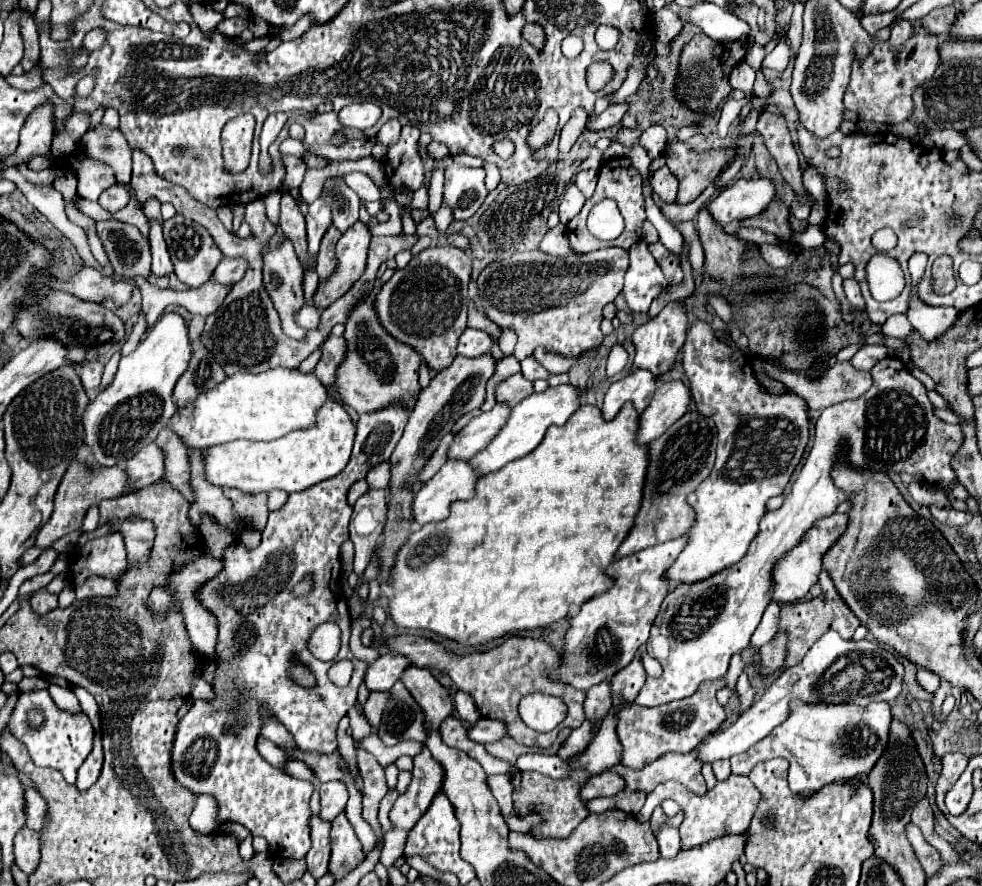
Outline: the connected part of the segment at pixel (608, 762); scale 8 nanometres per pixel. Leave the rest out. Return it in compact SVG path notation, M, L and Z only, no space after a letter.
M610 710L610 714L602 722L596 738L586 748L586 752L580 756L580 760L578 760L580 768L588 770L590 774L600 774L600 772L610 770L612 766L620 764L622 744L616 734L616 722L618 722L618 716L614 714L614 710Z

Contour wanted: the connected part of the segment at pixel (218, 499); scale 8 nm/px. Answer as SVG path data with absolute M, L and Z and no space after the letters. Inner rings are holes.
M190 450L192 452L192 488L196 490L196 506L190 506L190 518L196 524L196 516L200 510L208 510L220 524L232 524L232 502L222 494L218 486L208 486L204 478L200 478L200 450Z

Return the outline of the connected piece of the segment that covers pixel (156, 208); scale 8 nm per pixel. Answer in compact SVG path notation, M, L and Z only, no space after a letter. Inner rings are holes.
M156 199L148 200L143 206L143 211L146 218L150 218L150 222L158 222L160 226L164 226L164 220L160 214L160 202L156 202Z

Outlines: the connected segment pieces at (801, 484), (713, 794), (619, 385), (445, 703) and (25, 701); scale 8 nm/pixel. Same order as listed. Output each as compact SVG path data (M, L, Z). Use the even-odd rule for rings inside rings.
M888 357L880 360L870 372L874 384L866 394L858 400L834 404L820 414L816 422L816 440L806 464L798 472L784 504L764 514L760 520L760 532L752 540L748 554L736 562L736 566L704 582L696 582L696 586L676 586L676 590L664 598L662 614L656 626L652 626L646 644L648 654L660 662L662 676L646 678L634 700L636 704L652 708L692 696L700 682L716 680L726 674L734 652L748 648L750 636L768 606L768 586L772 586L768 574L772 572L772 562L776 562L780 554L786 554L788 548L796 546L798 538L802 538L814 520L834 514L836 506L846 500L846 494L836 490L830 480L830 470L840 456L844 440L848 442L848 460L854 468L918 476L926 484L950 484L956 480L950 460L962 446L960 426L950 426L934 416L926 388L902 362L892 362L892 357Z
M732 774L728 780L718 782L712 790L708 790L704 796L698 796L694 792L690 792L688 788L684 788L680 782L664 782L658 784L646 798L644 808L638 812L636 819L640 823L648 822L652 815L652 810L656 806L661 805L665 799L676 800L684 812L684 822L680 824L680 844L682 850L690 850L694 846L700 846L704 842L710 842L714 838L726 836L726 834L742 834L746 832L754 810L760 802L760 792L756 790L756 786L752 786L748 776L736 776Z
M648 370L632 372L608 388L602 406L602 418L606 420L616 418L616 414L628 402L634 404L636 412L642 412L646 410L654 392L656 392L656 378L648 374Z
M408 666L400 680L410 690L410 694L424 706L424 714L428 714L428 726L436 726L436 722L442 722L448 714L452 714L452 698L444 686L426 670Z
M34 690L31 692L20 692L18 704L10 716L10 732L16 736L30 752L32 758L36 758L38 766L54 766L58 768L68 784L76 782L76 772L82 766L82 762L88 758L94 742L94 728L86 714L68 714L60 710L50 698L48 690ZM30 708L40 708L46 714L44 726L32 730L26 726L26 712Z

